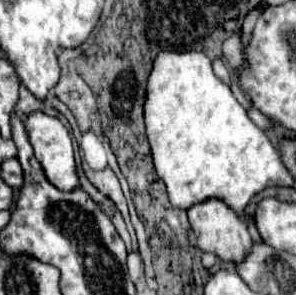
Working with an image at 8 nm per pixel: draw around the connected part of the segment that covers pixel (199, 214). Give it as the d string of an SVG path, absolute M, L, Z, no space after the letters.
M208 199L204 203L198 203L188 209L188 219L196 233L198 247L204 253L214 253L218 259L222 259L226 263L234 263L234 265L242 263L246 259L246 255L250 253L252 237L244 225L244 221L226 203L220 203L218 199Z

